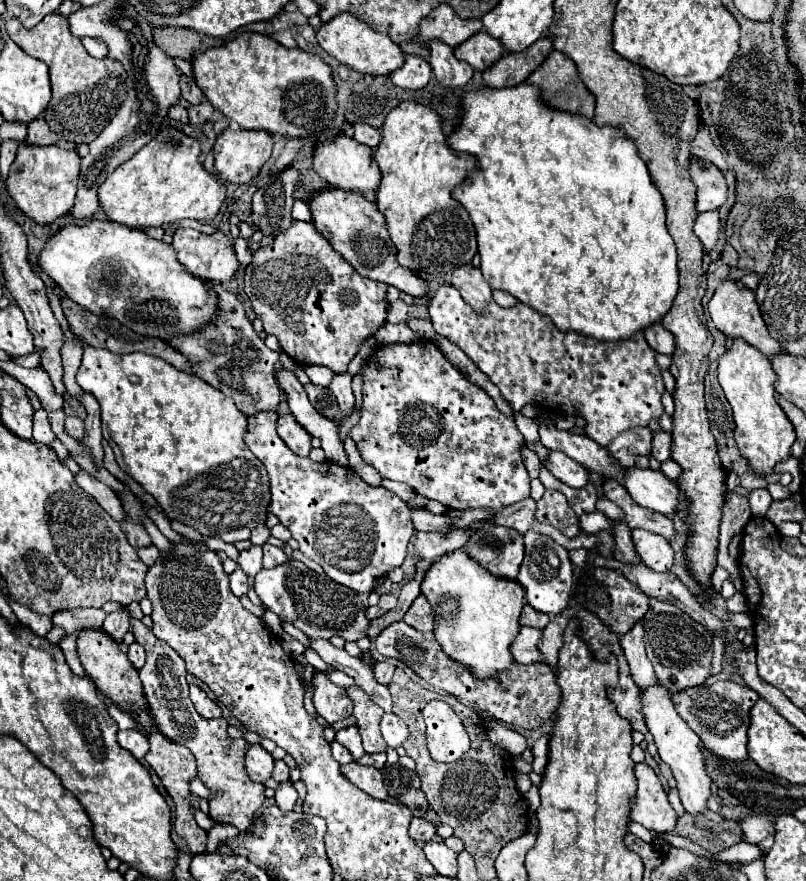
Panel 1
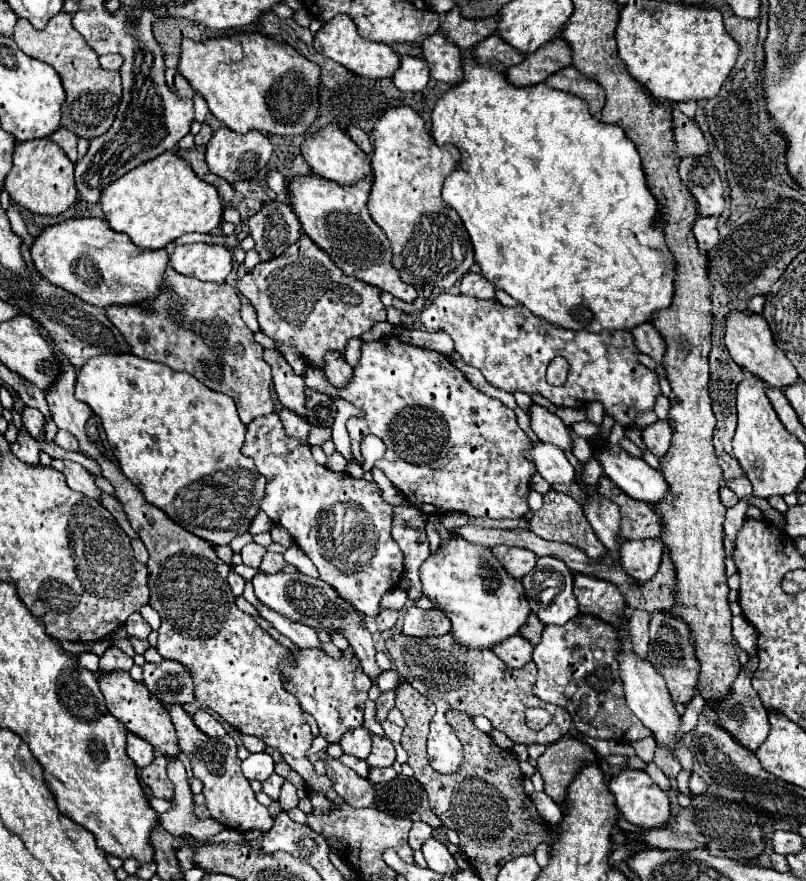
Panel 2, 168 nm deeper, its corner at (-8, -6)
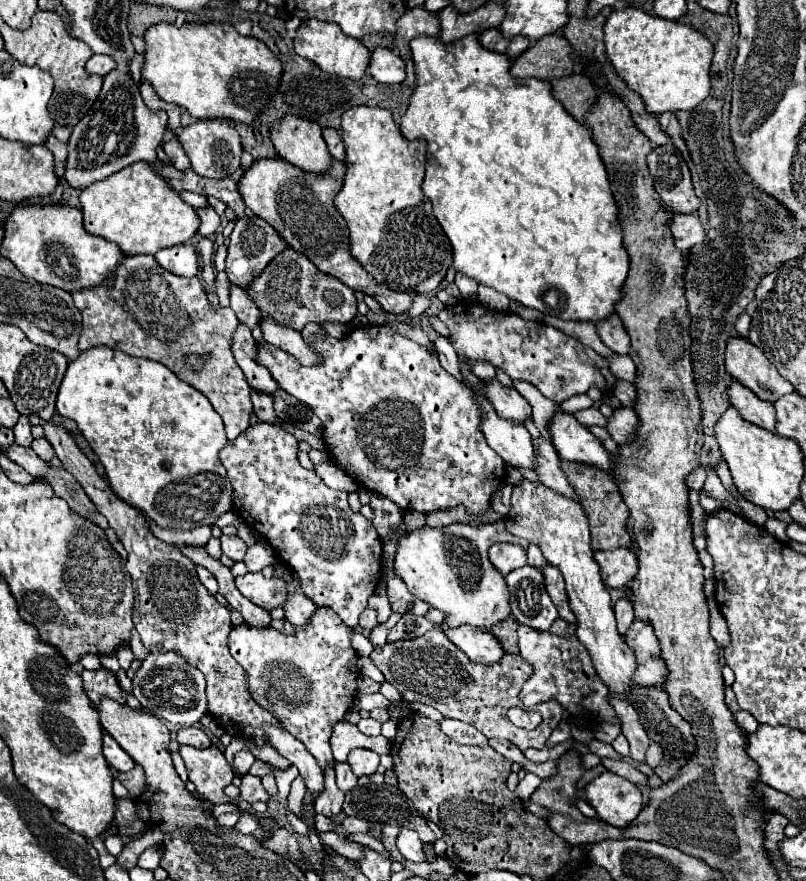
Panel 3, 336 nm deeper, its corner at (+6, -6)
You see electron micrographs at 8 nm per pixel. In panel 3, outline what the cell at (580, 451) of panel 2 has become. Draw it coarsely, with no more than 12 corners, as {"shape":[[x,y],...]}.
{"shape":[[513,382],[533,410],[533,422],[549,440],[549,422],[559,410],[529,382]]}

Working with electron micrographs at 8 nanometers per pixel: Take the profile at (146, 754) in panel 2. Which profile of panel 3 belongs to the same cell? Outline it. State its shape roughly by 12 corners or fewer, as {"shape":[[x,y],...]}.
{"shape":[[109,734],[103,738],[103,756],[109,766],[129,772],[133,758]]}

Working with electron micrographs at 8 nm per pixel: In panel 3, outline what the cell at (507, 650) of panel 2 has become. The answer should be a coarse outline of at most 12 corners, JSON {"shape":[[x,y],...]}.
{"shape":[[473,626],[447,628],[447,638],[473,662],[505,654],[497,638]]}

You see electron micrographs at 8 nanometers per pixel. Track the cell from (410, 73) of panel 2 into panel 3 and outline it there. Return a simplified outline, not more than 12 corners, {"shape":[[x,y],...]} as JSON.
{"shape":[[377,46],[367,72],[381,84],[401,84],[405,62]]}

